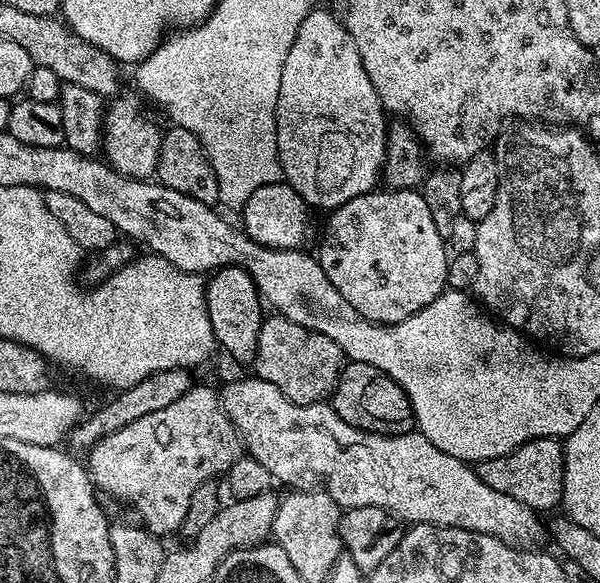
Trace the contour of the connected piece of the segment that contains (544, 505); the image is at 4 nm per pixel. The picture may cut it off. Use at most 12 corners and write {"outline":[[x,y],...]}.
{"outline":[[528,441],[476,465],[497,492],[544,512],[562,503],[564,447]]}

